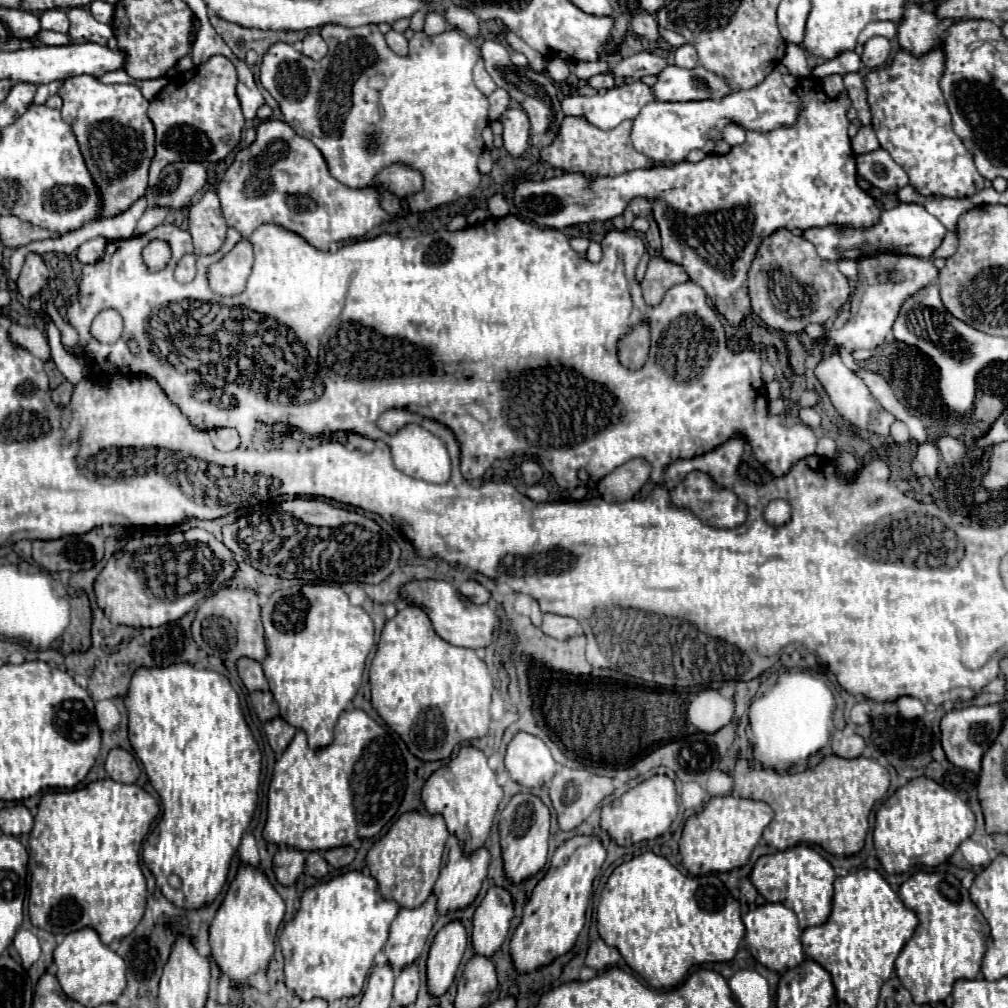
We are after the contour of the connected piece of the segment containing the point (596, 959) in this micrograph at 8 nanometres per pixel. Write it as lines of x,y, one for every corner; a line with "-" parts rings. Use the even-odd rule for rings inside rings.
595,939
589,945
585,965
593,967
593,969
607,969
607,967
617,965
619,959
621,959
621,955
619,955
619,951
615,947
607,945
603,939

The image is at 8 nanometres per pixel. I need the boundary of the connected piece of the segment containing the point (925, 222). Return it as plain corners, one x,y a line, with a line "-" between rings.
901,203
889,211
881,213
881,221
873,229
849,229
849,227
823,227
823,229
805,229
803,237
811,241
817,253
823,259
857,259
861,255
871,255
877,251
893,251
893,253
909,253
917,257
931,257
933,251
941,245
947,229
945,225
933,217
923,205
917,203

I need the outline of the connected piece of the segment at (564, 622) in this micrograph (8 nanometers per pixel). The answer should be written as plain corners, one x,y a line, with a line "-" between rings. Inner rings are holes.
545,613
541,631
553,639
565,641
579,631
579,623
573,617
561,617
561,615
553,615
553,613

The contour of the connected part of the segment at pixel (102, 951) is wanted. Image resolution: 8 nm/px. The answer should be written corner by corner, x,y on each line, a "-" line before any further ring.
91,927
69,933
63,939
63,943
57,945
53,957
57,965
57,979
63,991
75,1001
83,1003
85,1007
115,1003
127,985
125,961
115,951
111,951
105,943
101,943
97,931

